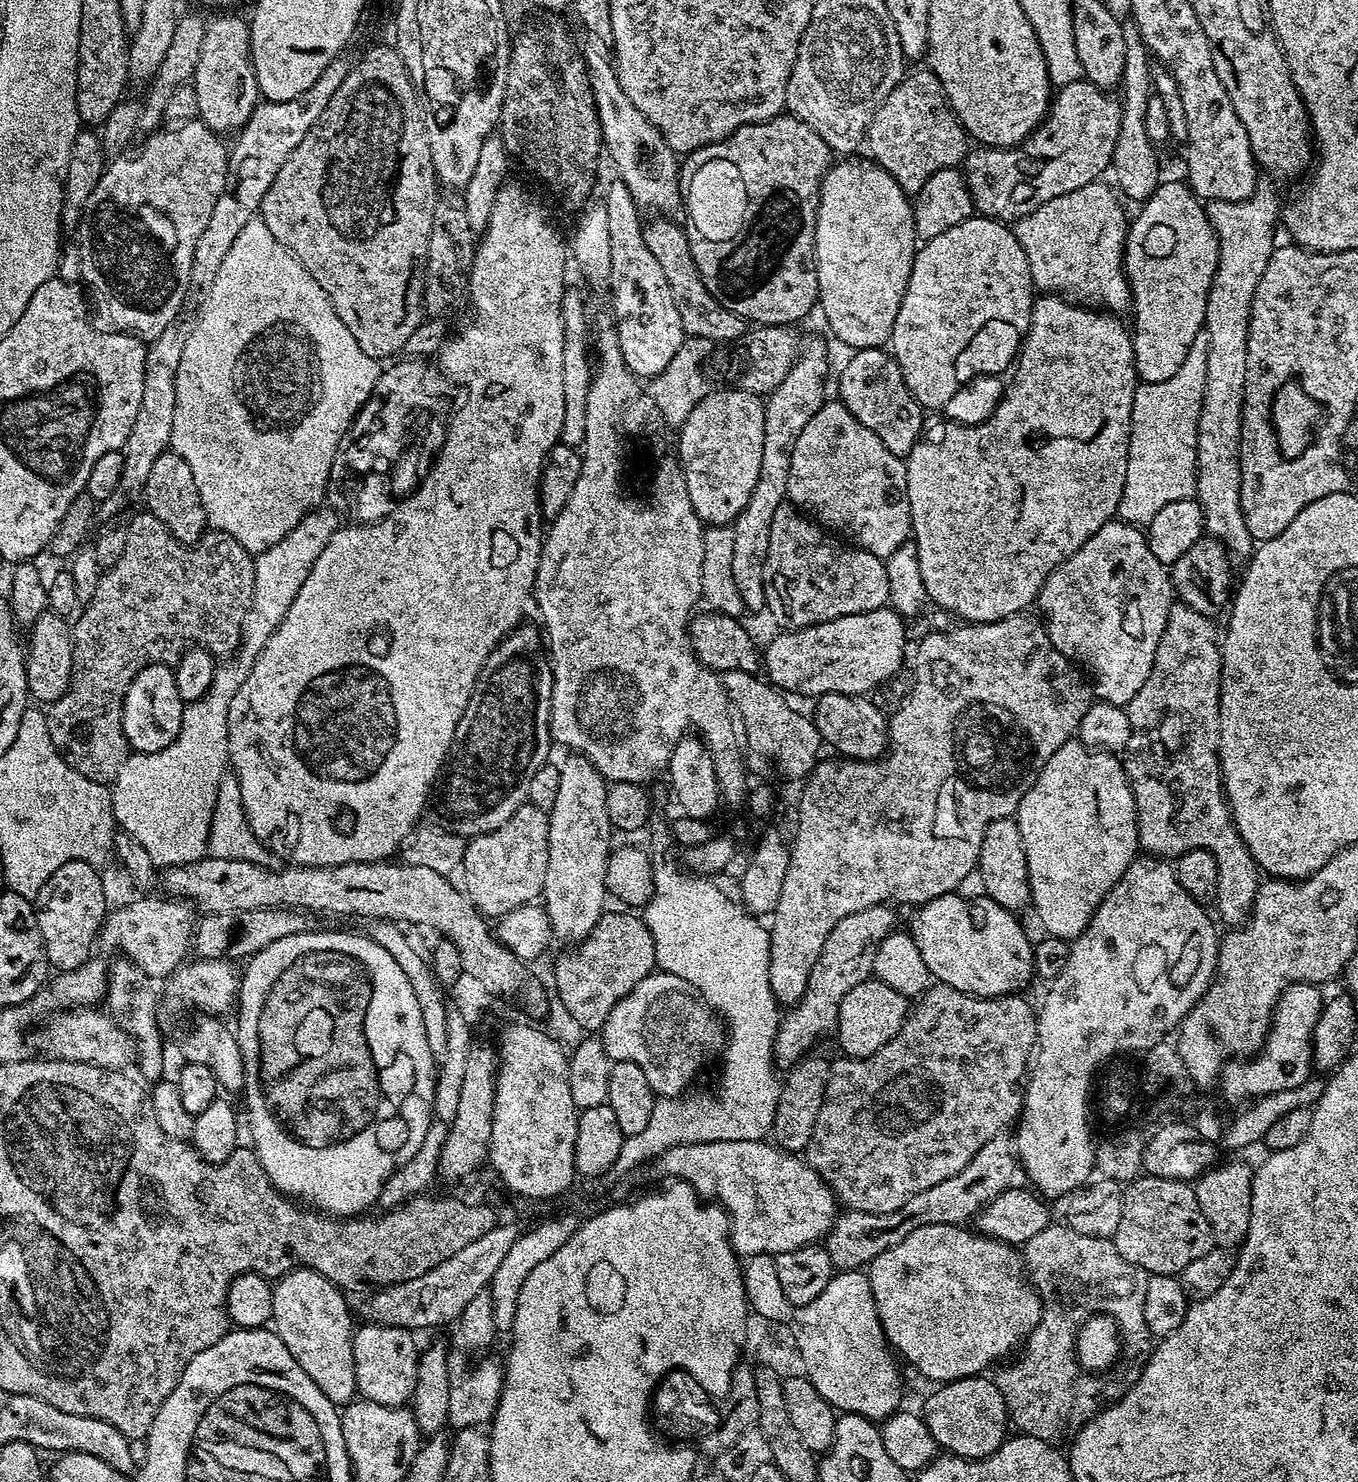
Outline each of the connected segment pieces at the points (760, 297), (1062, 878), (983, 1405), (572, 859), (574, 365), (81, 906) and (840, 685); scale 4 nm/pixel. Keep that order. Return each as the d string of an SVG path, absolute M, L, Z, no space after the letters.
M781 114L760 124L747 124L734 130L734 134L730 134L725 140L720 140L717 144L707 144L704 148L687 153L683 157L682 172L687 177L686 206L688 202L688 220L693 228L688 232L688 241L694 254L694 262L708 291L741 321L756 320L752 322L760 326L769 324L792 326L795 325L795 320L802 319L811 308L817 307L820 291L816 273L816 207L820 201L820 183L824 180L833 160L834 153L826 142L822 142L822 138L818 138L818 134L814 134L814 130L806 126L806 122L791 114Z
M1076 738L1067 740L1061 748L1054 750L1054 758L1050 758L1050 762L1046 762L1046 766L1038 774L1034 786L1030 786L1026 798L1022 798L1014 819L1018 830L1022 830L1022 846L1026 846L1026 866L1028 867L1030 894L1032 895L1031 907L1033 909L1036 907L1036 916L1040 919L1041 926L1045 928L1043 931L1047 935L1057 936L1071 942L1086 930L1090 918L1094 918L1098 906L1106 898L1108 891L1118 883L1122 878L1122 874L1126 874L1126 870L1138 856L1140 839L1138 838L1138 826L1136 825L1134 794L1128 776L1124 772L1121 757L1111 751L1090 750L1087 745Z
M981 1374L949 1380L936 1387L941 1388L934 1389L925 1398L922 1415L934 1442L945 1453L965 1456L968 1460L981 1460L992 1456L994 1450L1004 1445L1010 1435L1010 1421L1006 1402L995 1379Z
M568 754L564 761L559 761L558 767L560 777L558 778L558 799L555 800L552 811L548 813L548 821L550 822L550 862L546 862L546 882L544 883L544 891L542 893L542 907L548 911L550 918L550 926L552 927L552 939L559 942L561 940L564 946L575 946L580 941L586 939L590 934L590 930L594 930L594 926L598 922L598 918L603 916L606 911L604 905L604 896L606 897L607 889L607 862L609 853L614 848L612 836L614 837L614 829L610 822L610 814L606 814L606 794L608 793L608 784L604 776L600 773L589 760L579 754Z
M572 286L565 287L562 302L562 395L566 411L562 417L559 443L579 449L586 438L586 394L590 394L590 382L594 371L590 359L590 316L584 310L584 296Z
M81 860L66 862L66 866L50 874L46 886L42 886L35 898L38 930L44 939L44 959L57 973L81 968L93 955L92 947L97 947L100 928L104 925L110 903L104 897L104 884L96 872L99 872L97 865Z
M892 606L834 618L809 628L784 630L762 652L766 680L782 693L825 696L831 692L862 696L888 680L904 660L905 617Z

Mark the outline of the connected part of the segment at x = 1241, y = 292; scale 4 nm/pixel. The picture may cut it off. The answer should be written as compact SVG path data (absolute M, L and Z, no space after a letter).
M1268 178L1257 179L1254 194L1242 202L1222 202L1221 200L1207 201L1206 211L1208 221L1218 238L1218 266L1214 274L1214 282L1210 286L1210 294L1206 298L1206 318L1202 329L1203 335L1208 337L1208 357L1206 358L1206 390L1202 394L1202 410L1198 414L1198 434L1196 435L1196 495L1194 499L1200 503L1200 509L1204 515L1204 531L1216 539L1222 547L1228 551L1228 559L1233 565L1244 566L1251 560L1254 551L1254 541L1250 530L1246 530L1246 518L1242 514L1242 470L1240 469L1240 439L1242 438L1242 414L1244 413L1244 395L1246 394L1246 358L1248 357L1248 335L1250 334L1250 314L1254 302L1254 290L1258 290L1258 282L1262 274L1266 274L1266 262L1270 262L1272 253L1277 247L1276 228L1278 232L1278 221L1282 216L1282 199L1276 193L1273 181Z

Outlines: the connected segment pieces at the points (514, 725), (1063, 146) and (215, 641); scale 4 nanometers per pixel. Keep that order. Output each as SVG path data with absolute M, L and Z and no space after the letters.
M521 623L507 633L495 651L486 658L470 702L456 727L446 771L434 796L434 808L436 804L436 812L441 820L439 823L447 831L465 838L481 836L502 826L502 822L506 822L514 810L528 803L530 778L534 778L534 773L550 760L548 747L554 744L552 732L548 729L552 709L552 662L548 659L541 629L535 623L528 623Z
M1083 78L1070 82L1069 84L1059 85L1058 91L1053 95L1048 114L1045 116L1043 122L1041 122L1022 143L1016 145L1015 148L990 148L987 146L969 147L968 155L964 158L962 171L966 186L970 190L973 209L975 209L979 215L986 216L990 220L1015 222L1022 219L1026 214L1038 210L1038 206L1050 202L1050 198L1062 198L1062 194L1070 194L1070 190L1082 190L1082 186L1097 183L1097 181L1103 177L1100 175L1102 175L1104 171L1107 173L1109 169L1111 169L1114 146L1118 146L1118 130L1122 125L1123 110L1121 108L1121 101L1117 99L1115 95L1112 97L1112 95L1113 93L1111 91L1094 86L1090 81Z
M141 510L132 521L127 521L126 527L128 541L126 542L126 550L122 550L122 558L118 558L118 562L114 562L114 566L101 571L98 590L94 590L94 598L90 598L86 602L86 607L71 625L74 662L72 663L70 686L66 690L66 694L62 694L62 698L58 698L52 703L46 712L50 742L54 742L54 746L60 751L60 757L71 768L78 770L78 774L99 784L108 784L115 780L118 770L122 770L122 762L126 762L130 755L128 739L122 730L122 710L130 682L134 682L134 678L148 664L175 666L179 662L181 654L184 653L184 649L189 646L203 646L217 658L231 657L240 646L240 636L244 633L244 620L248 617L249 608L252 607L252 591L254 590L256 561L253 553L246 551L234 538L230 538L230 534L208 530L200 537L197 544L183 544L170 534L170 530L166 530L166 526L162 526L162 522L158 522L158 518L153 512L147 510Z

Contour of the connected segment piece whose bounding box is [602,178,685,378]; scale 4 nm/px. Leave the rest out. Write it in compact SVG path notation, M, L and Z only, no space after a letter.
M613 179L608 193L602 196L606 206L606 219L610 226L610 297L612 296L611 315L618 330L618 342L622 354L626 358L626 366L637 378L651 378L662 374L666 366L670 366L670 358L678 354L678 346L684 341L682 321L678 318L678 309L674 307L674 298L670 295L670 285L666 282L654 254L650 254L650 246L644 241L641 209L630 194L630 190L619 179Z

